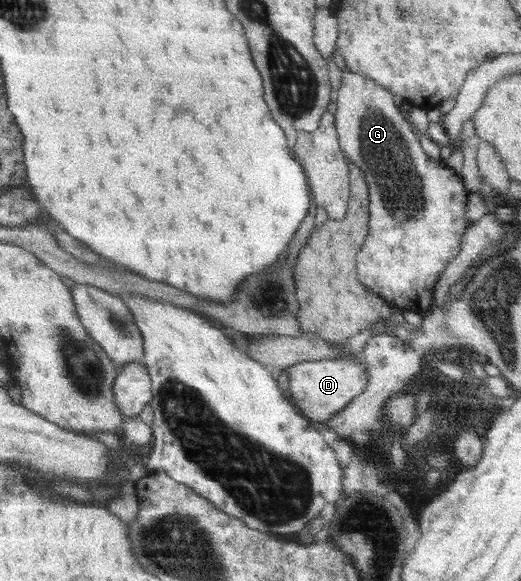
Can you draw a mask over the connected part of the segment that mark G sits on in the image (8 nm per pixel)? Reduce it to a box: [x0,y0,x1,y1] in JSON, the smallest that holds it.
[334,67,471,315]

